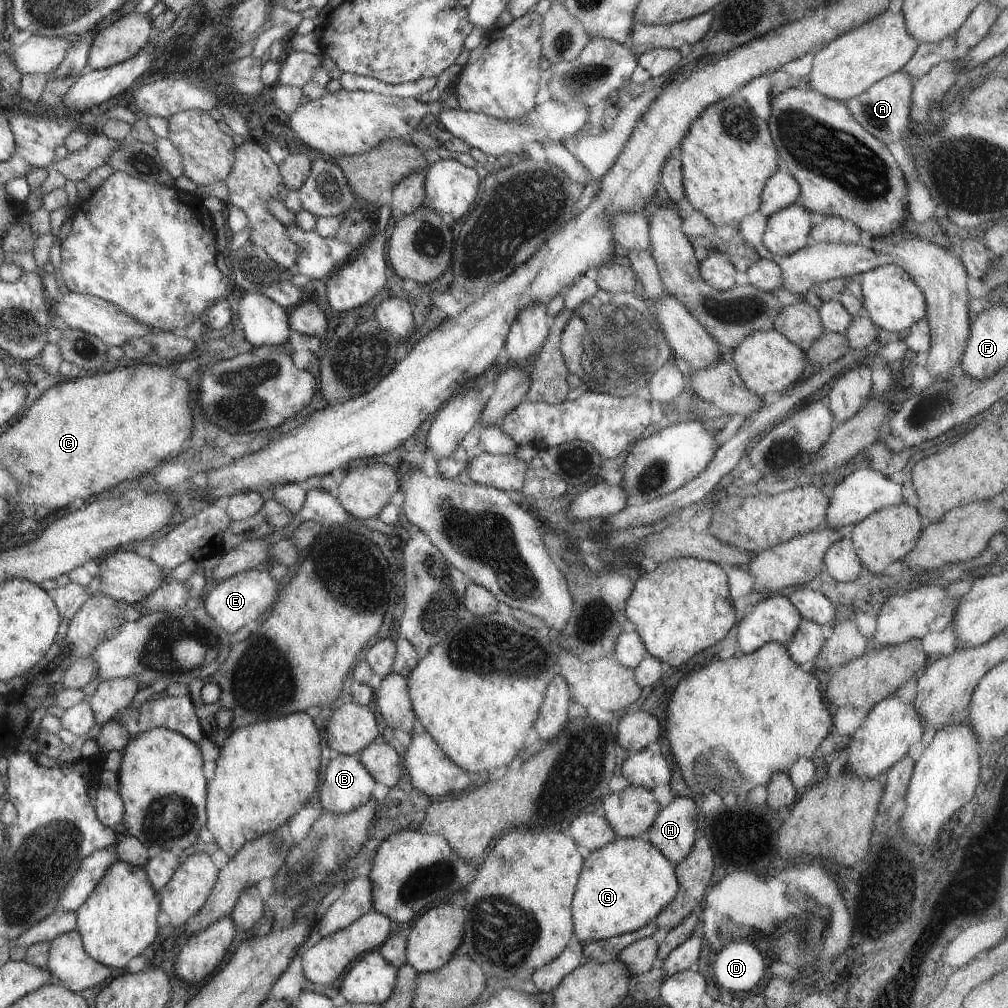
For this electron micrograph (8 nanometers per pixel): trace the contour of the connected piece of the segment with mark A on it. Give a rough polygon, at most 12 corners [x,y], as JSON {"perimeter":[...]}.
{"perimeter":[[898,70],[844,106],[883,145],[910,129],[913,78]]}

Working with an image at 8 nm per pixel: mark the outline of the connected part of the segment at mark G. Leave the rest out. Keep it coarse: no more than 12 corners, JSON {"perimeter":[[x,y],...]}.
{"perimeter":[[648,841],[590,851],[570,912],[579,942],[633,932],[677,893]]}

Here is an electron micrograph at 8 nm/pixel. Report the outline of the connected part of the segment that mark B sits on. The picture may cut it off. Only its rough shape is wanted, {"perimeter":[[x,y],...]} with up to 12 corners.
{"perimeter":[[358,754],[325,766],[314,800],[347,814],[372,799],[374,780]]}

